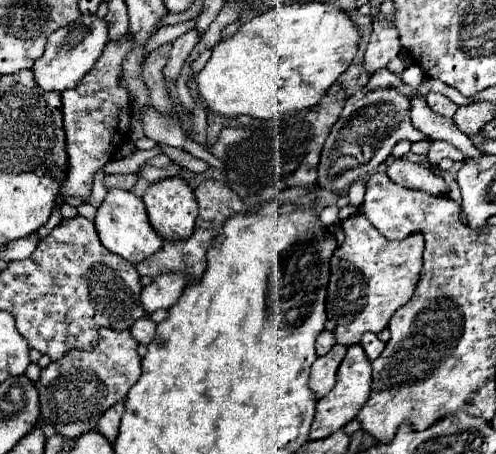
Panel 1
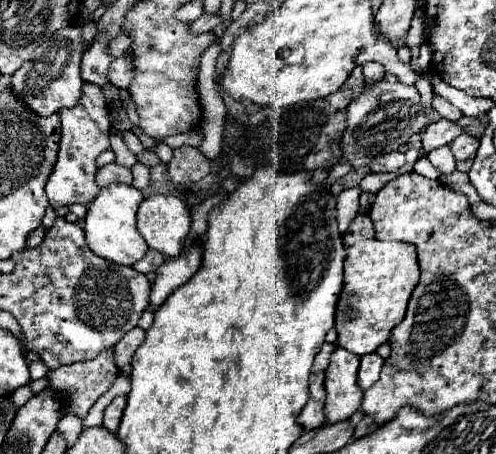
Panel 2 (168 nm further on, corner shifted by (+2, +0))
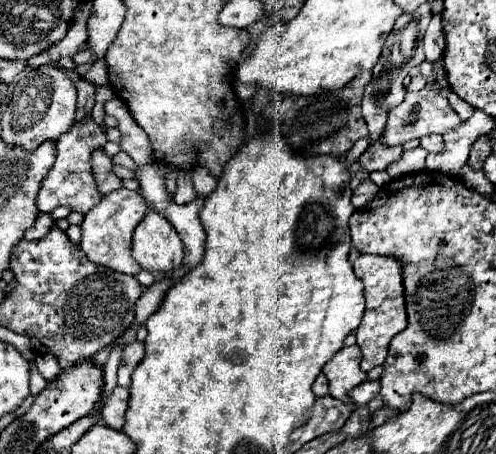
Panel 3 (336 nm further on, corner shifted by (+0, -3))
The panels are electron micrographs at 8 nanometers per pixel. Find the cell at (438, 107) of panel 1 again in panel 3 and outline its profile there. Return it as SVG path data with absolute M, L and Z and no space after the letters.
M452 93L450 97L448 97L448 101L450 101L450 107L466 121L470 115L472 115L472 111L474 111L474 107L472 105L468 105L464 99L460 99L456 93Z

